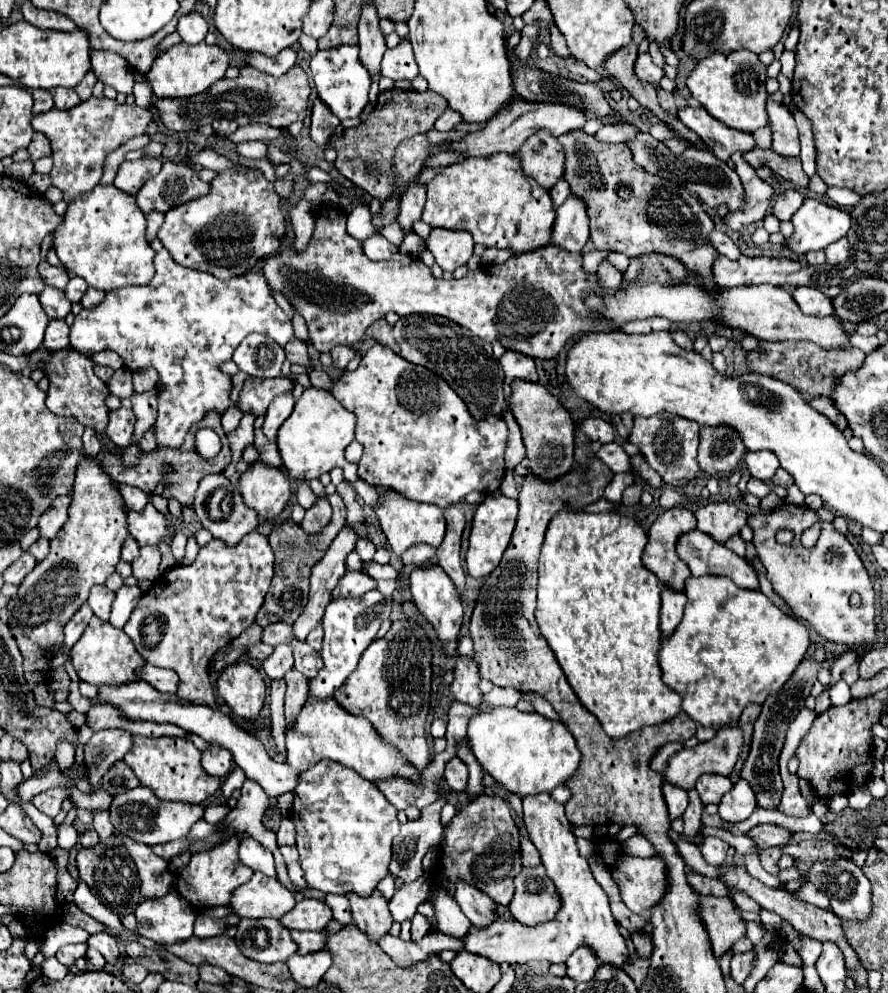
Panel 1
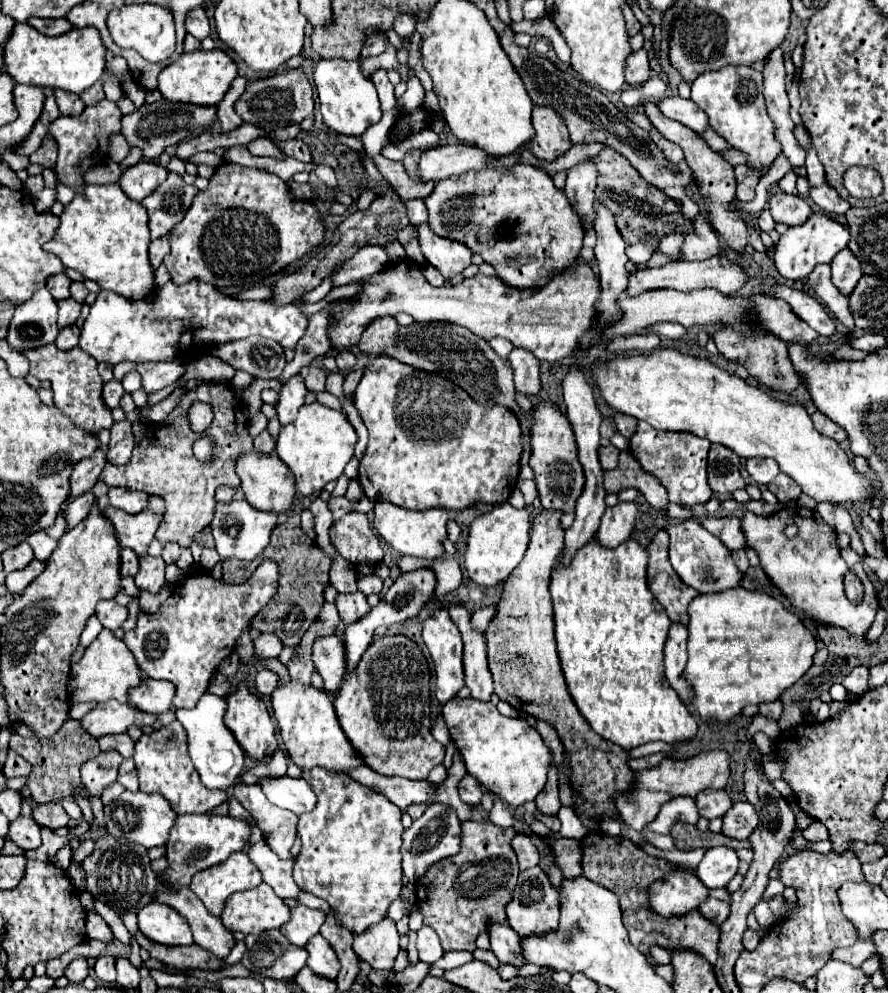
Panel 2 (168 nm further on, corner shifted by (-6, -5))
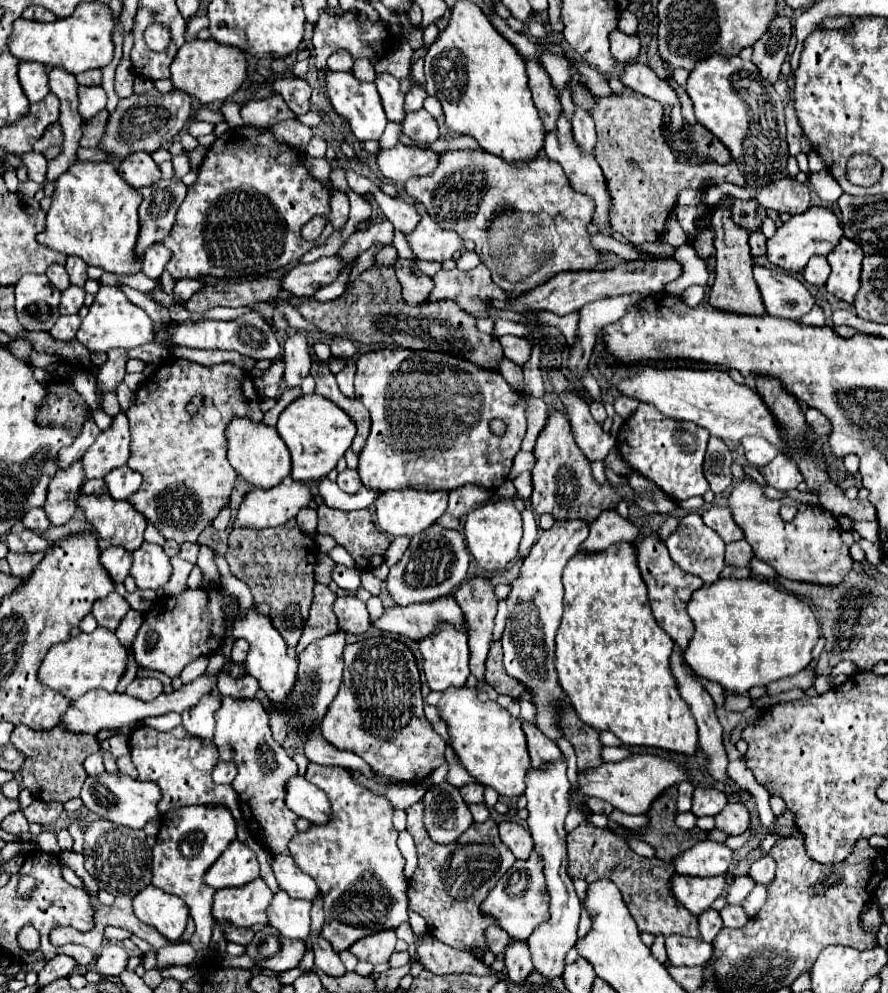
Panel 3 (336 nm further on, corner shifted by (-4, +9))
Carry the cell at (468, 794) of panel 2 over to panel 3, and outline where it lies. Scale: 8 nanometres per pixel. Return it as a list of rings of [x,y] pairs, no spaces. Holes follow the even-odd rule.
[[[464,784],[460,788],[460,794],[462,794],[464,802],[476,802],[476,804],[484,802],[484,794],[482,792],[484,792],[482,784]]]

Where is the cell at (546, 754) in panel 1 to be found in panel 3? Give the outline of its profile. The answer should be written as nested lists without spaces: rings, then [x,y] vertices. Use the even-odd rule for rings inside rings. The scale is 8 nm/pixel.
[[[480,686],[448,688],[438,702],[440,718],[448,726],[450,744],[460,756],[462,766],[484,786],[494,788],[508,798],[520,796],[526,790],[526,776],[530,770],[530,754],[526,734],[520,718],[514,718],[506,708],[494,700],[478,700]]]

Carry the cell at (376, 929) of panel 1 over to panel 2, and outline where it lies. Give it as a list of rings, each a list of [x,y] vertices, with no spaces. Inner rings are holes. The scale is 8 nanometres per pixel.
[[[384,918],[376,926],[370,926],[362,936],[354,938],[352,948],[360,960],[372,966],[372,970],[392,970],[400,952],[398,942],[396,924],[390,918]]]

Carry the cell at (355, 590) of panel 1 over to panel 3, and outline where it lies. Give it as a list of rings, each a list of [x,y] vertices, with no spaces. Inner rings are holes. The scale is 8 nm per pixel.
[[[340,596],[334,602],[334,614],[338,616],[338,626],[344,632],[360,634],[368,630],[368,610],[366,604],[356,596]]]

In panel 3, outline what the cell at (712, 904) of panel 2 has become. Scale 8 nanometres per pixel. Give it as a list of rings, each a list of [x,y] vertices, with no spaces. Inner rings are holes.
[[[706,908],[700,916],[700,934],[702,934],[702,940],[706,942],[712,942],[716,938],[716,934],[720,932],[720,928],[724,926],[722,924],[722,918],[720,918],[720,912],[714,910],[714,908]]]

